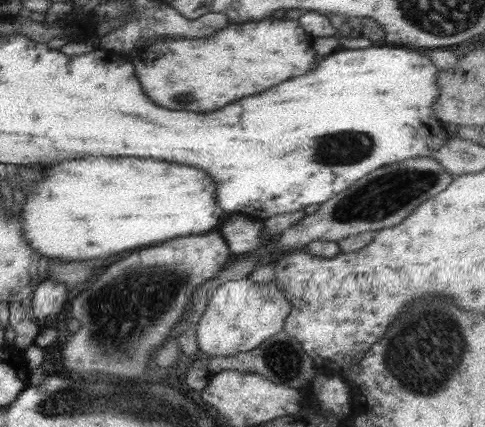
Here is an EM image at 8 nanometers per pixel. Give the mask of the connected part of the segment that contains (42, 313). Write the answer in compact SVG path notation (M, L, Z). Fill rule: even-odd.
M43 281L34 289L31 299L34 318L41 322L63 309L67 299L67 287L57 281Z

